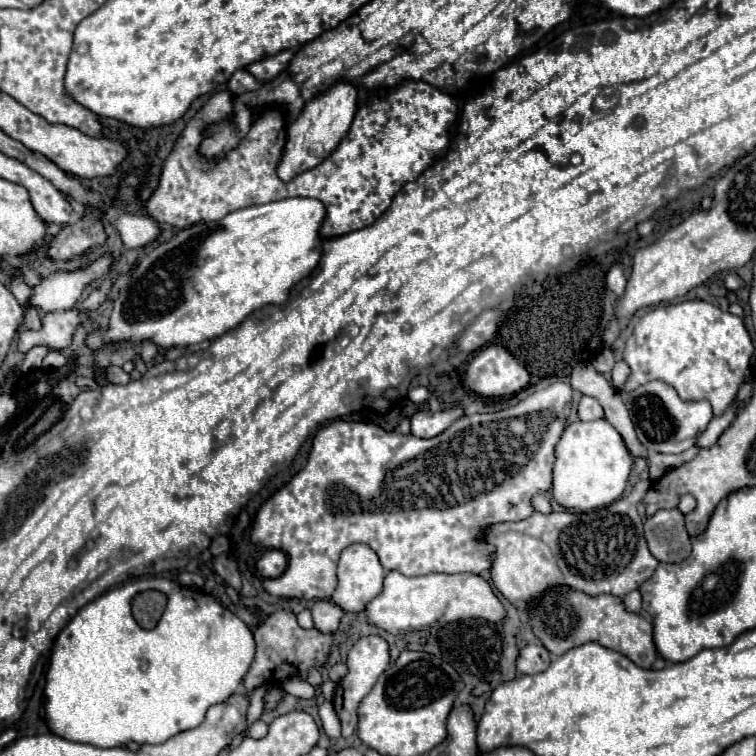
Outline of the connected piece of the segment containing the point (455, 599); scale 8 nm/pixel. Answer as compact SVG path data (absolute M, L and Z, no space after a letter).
M397 570L387 572L381 594L375 596L363 612L367 614L369 624L395 636L423 630L439 620L453 622L465 618L483 618L487 622L499 622L505 618L505 608L493 594L489 582L477 574L427 574L409 578Z

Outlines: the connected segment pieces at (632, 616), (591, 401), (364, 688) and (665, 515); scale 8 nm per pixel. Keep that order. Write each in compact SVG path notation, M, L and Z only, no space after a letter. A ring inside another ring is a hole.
M553 586L547 588L537 600L529 602L525 612L527 626L553 656L565 654L567 650L571 650L571 646L599 642L605 648L625 654L639 668L651 668L657 658L653 644L653 626L643 618L643 614L629 612L619 596L589 596L571 586Z
M583 396L579 400L577 412L579 412L579 418L581 420L599 420L599 418L603 418L601 404L595 398L591 398L591 396Z
M365 636L365 638L359 638L351 646L351 650L347 654L347 674L337 682L337 688L335 688L335 694L333 694L333 706L335 706L335 712L341 720L345 738L349 738L355 732L355 728L357 728L357 708L359 708L361 700L371 692L377 678L387 670L389 658L391 658L389 656L389 644L381 636Z
M663 510L647 518L645 522L645 536L649 550L659 562L677 564L691 554L691 544L685 524L673 520L683 520L683 514L679 510L677 514L675 510Z

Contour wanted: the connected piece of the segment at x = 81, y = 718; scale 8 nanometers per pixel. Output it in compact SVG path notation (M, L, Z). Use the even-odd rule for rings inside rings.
M145 578L145 580L137 580L137 582L129 582L117 588L107 590L103 596L99 596L97 600L89 602L87 606L83 606L77 616L59 632L55 646L53 646L53 654L51 654L51 664L47 670L47 684L45 684L45 718L47 718L47 726L53 734L59 734L61 738L73 740L73 742L87 742L93 746L103 746L103 748L115 748L115 746L125 746L129 742L137 742L137 744L163 744L169 738L173 738L179 732L191 730L195 726L199 726L207 714L207 710L215 704L225 702L231 694L235 694L235 690L241 686L249 664L253 662L255 656L255 640L253 634L249 630L249 626L235 616L231 610L227 610L225 606L221 606L211 594L201 592L201 590L189 590L179 586L177 582L171 582L167 578ZM143 590L161 590L167 594L167 608L161 616L161 620L157 622L157 626L153 630L143 630L139 628L139 624L133 620L131 616L131 600L143 592Z

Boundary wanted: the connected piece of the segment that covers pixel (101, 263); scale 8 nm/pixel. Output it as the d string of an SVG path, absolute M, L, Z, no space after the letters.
M101 256L99 260L75 272L49 274L33 288L27 306L43 310L45 314L55 310L69 310L91 282L103 278L111 270L111 264L113 256Z

